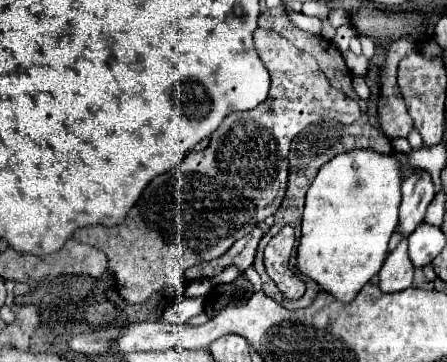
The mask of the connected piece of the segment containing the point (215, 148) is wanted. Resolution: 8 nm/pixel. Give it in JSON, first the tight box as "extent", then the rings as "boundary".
{"extent":[74,27,362,303],"boundary":[[[260,27],[254,31],[252,41],[258,57],[266,65],[272,79],[268,99],[256,109],[230,113],[212,133],[212,141],[206,149],[190,151],[182,159],[180,167],[158,175],[142,193],[140,201],[132,207],[122,225],[90,225],[74,233],[76,241],[84,241],[106,253],[110,261],[110,271],[116,275],[118,291],[128,303],[142,303],[162,287],[180,285],[184,281],[186,269],[224,255],[224,251],[230,249],[234,241],[248,235],[258,223],[276,213],[288,187],[288,149],[298,131],[322,119],[336,119],[344,125],[350,125],[362,115],[354,99],[346,97],[342,91],[334,89],[328,83],[326,75],[320,71],[316,59],[310,53],[294,47],[286,37],[278,35],[276,31]]]}

